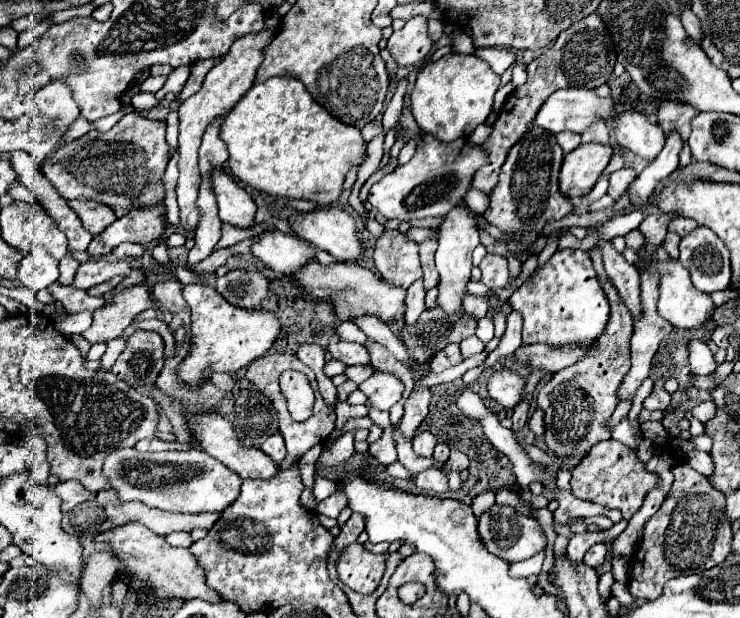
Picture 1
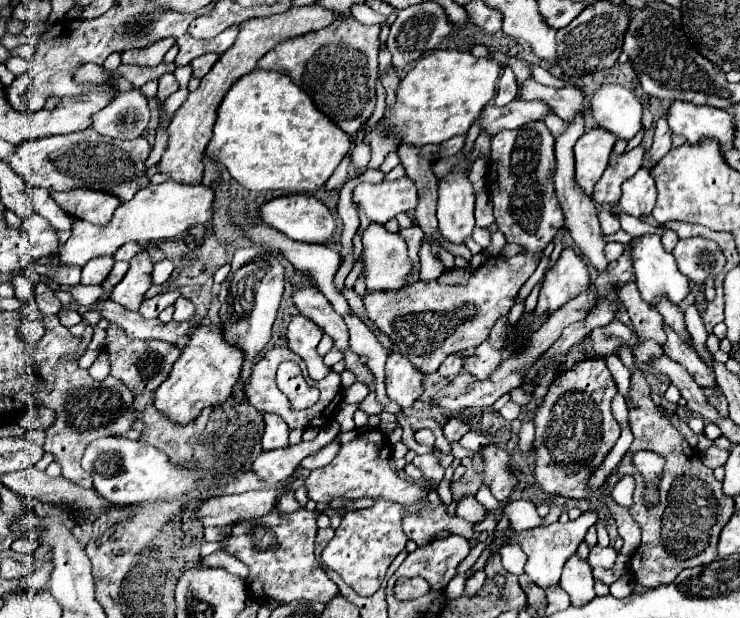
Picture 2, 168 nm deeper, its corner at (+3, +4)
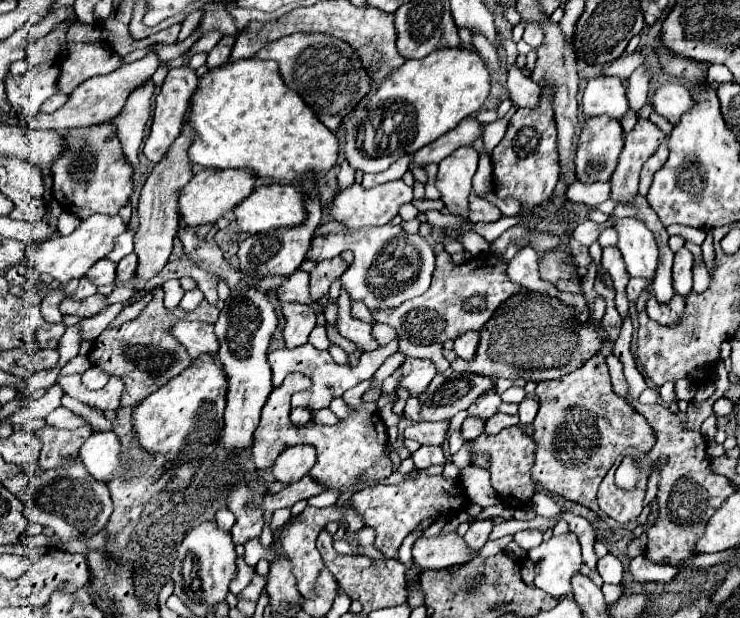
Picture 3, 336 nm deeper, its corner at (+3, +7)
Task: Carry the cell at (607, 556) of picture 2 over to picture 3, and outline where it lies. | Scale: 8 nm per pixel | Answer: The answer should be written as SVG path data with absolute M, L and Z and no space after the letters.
M606 555L606 557L602 557L600 561L598 561L598 571L600 571L600 575L602 575L602 579L604 579L604 583L612 583L612 585L620 585L620 581L622 581L622 565L620 565L620 561L614 557L614 555Z

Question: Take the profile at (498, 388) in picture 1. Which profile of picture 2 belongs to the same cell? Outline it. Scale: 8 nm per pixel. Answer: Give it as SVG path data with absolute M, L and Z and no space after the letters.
M488 340L484 344L480 344L474 352L472 358L468 358L464 362L464 368L474 374L478 380L486 380L492 376L492 372L498 368L498 364L502 362L502 354L498 348L494 348L496 344L490 344Z

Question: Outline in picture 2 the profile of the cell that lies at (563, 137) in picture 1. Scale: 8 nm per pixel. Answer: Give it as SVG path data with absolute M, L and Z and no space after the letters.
M552 114L552 116L544 118L544 124L548 126L548 130L552 132L552 136L554 136L554 138L558 138L560 134L564 134L564 132L566 132L566 128L568 128L568 126L566 126L566 122L564 122L562 118L558 118L556 114Z

